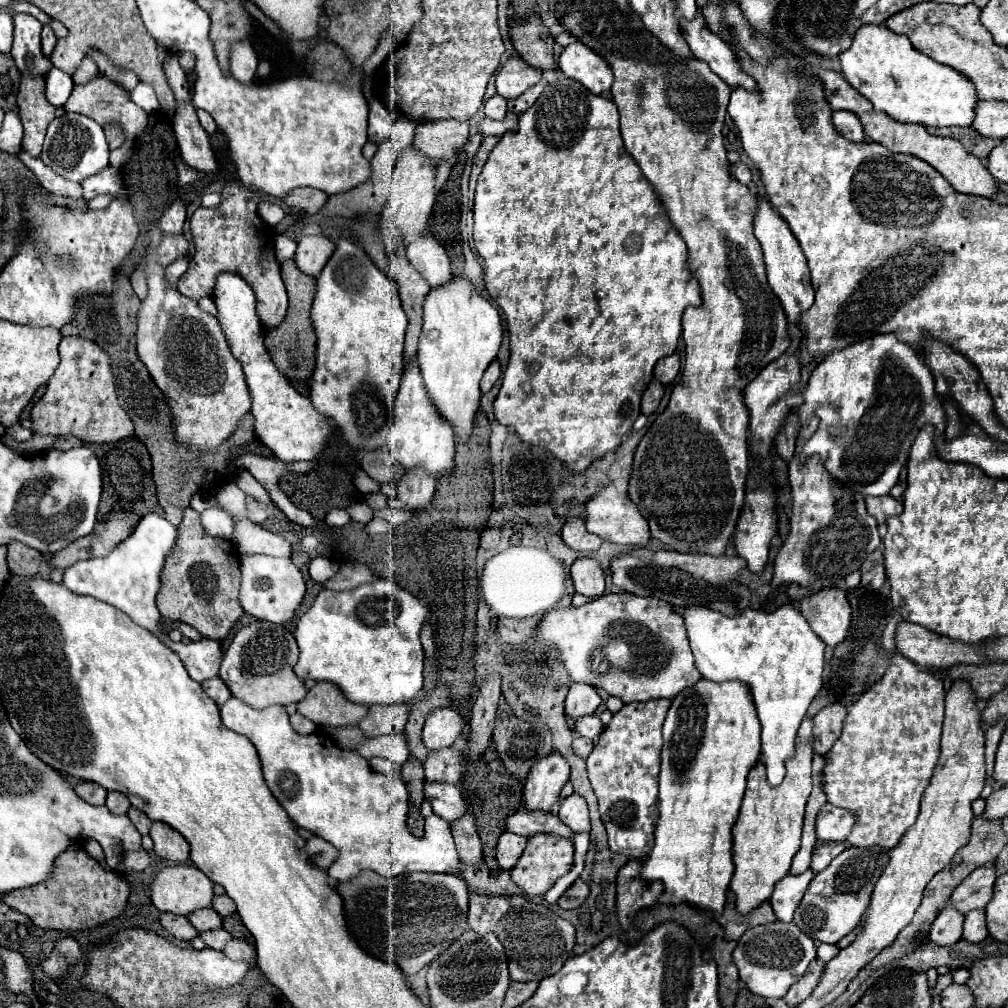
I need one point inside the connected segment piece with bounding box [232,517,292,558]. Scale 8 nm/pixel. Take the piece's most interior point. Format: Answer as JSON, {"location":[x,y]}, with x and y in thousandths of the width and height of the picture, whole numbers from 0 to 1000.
{"location":[246,533]}

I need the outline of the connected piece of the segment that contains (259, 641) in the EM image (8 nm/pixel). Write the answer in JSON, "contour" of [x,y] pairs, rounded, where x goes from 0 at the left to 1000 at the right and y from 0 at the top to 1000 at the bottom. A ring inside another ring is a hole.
{"contour":[[[254,615],[244,623],[238,623],[228,643],[222,649],[218,661],[218,673],[224,677],[232,692],[238,692],[246,700],[260,704],[270,698],[286,700],[298,696],[304,690],[300,675],[290,667],[296,655],[296,641],[288,625],[278,619]]]}

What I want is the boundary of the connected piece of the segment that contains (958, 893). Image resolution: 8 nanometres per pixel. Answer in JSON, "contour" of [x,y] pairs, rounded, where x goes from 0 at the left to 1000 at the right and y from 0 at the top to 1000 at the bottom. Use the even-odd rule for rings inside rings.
{"contour":[[[988,855],[968,861],[942,889],[938,899],[944,899],[952,905],[962,905],[966,901],[976,903],[984,891],[984,881],[988,873]]]}

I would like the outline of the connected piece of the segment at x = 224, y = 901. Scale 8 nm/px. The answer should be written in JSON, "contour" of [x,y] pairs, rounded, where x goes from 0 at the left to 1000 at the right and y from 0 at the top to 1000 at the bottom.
{"contour":[[[220,887],[220,889],[212,889],[212,893],[210,893],[210,901],[222,911],[222,909],[228,909],[228,907],[232,907],[234,905],[234,897],[232,897],[232,893],[228,893],[224,887]]]}

